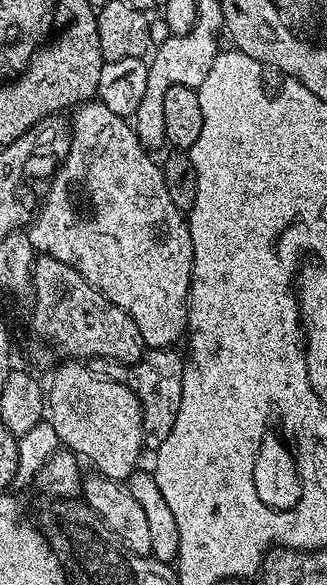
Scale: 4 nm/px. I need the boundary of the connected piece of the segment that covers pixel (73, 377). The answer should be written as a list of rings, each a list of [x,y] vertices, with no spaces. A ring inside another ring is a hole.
[[[63,361],[58,364],[51,387],[45,391],[45,419],[57,431],[60,444],[68,451],[74,451],[80,460],[92,463],[94,470],[105,478],[127,481],[139,463],[143,446],[143,405],[138,394],[134,395],[123,383],[115,379],[102,379],[90,371],[90,366],[79,361]]]

